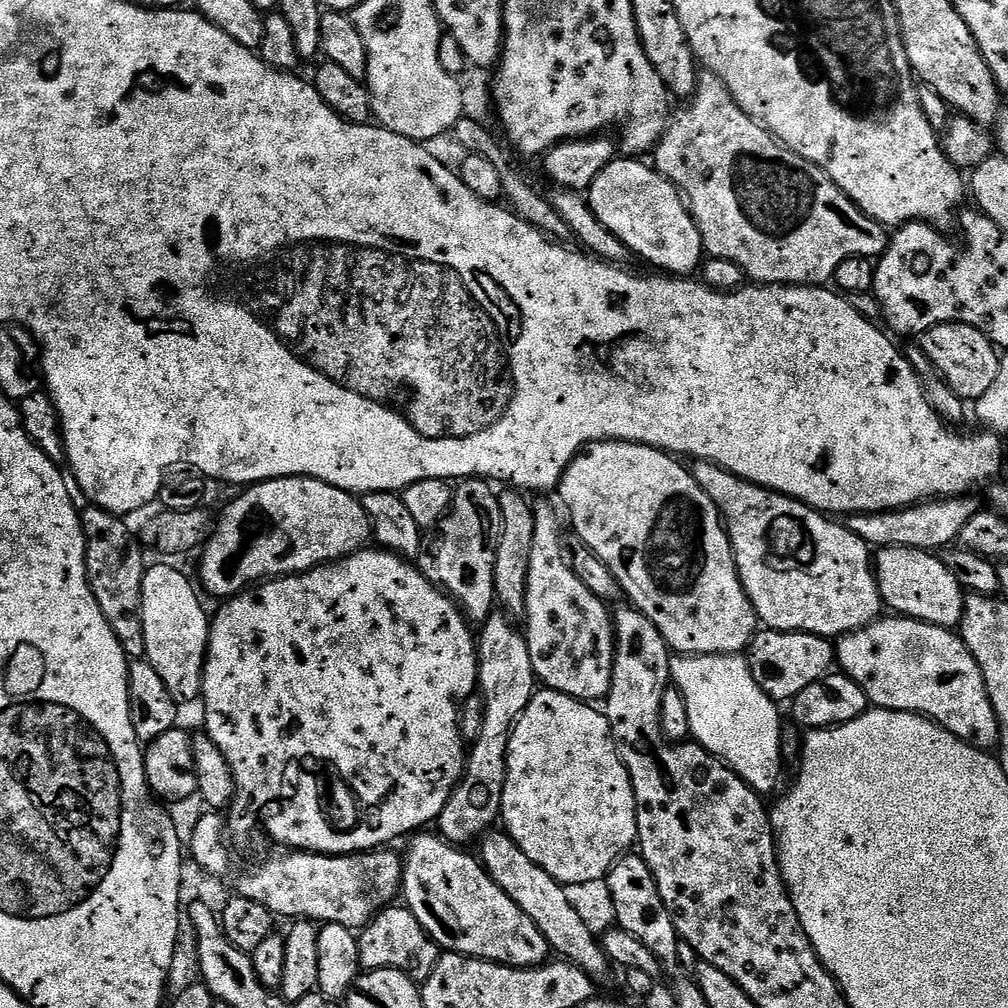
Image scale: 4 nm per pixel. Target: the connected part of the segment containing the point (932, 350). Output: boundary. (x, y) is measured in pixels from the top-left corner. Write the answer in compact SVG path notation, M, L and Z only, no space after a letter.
M940 324L937 328L931 328L922 337L922 347L932 367L965 402L975 402L982 398L998 375L1001 357L996 345L968 324Z

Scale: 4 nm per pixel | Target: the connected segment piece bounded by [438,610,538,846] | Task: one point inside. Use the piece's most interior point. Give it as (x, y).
(507, 680)

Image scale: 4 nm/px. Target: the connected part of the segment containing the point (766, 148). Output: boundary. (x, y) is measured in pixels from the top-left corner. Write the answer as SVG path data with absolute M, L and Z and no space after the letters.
M707 70L699 73L696 81L696 93L685 104L688 105L677 116L675 113L671 117L669 126L664 132L664 137L656 143L654 149L654 157L656 156L654 167L672 185L680 189L688 209L692 211L692 217L698 226L698 234L702 234L704 250L709 257L717 256L720 260L729 260L730 263L737 264L752 279L749 281L755 282L760 286L767 286L769 284L824 286L831 281L834 270L838 270L838 266L842 266L842 262L846 262L846 258L854 258L855 256L879 258L883 256L884 251L888 249L888 241L890 239L889 229L877 220L872 220L868 217L818 166L814 166L810 162L806 162L806 158L794 154L785 144L781 144L767 128L751 120L740 108L740 103L730 94L730 90L714 73Z

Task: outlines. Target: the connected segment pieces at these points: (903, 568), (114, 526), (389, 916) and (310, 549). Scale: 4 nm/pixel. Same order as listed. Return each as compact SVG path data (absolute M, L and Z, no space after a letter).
M882 548L875 553L874 571L881 601L887 607L889 604L893 613L939 628L955 629L959 625L966 592L939 555L916 548Z
M88 506L85 509L82 512L82 527L90 590L106 622L110 622L110 630L114 630L118 646L122 646L129 661L143 660L145 655L142 634L142 578L146 567L145 549L137 537L137 541L132 537L131 530L124 525L127 523L121 517L113 516L111 512L95 506Z
M407 906L396 907L380 909L359 933L361 969L373 972L389 968L406 974L414 981L426 981L440 960L442 949L439 944L434 943L430 934L426 934L422 922L414 918Z
M283 476L245 487L241 492L244 493L234 497L217 520L215 517L199 553L199 583L202 588L204 583L203 591L212 596L231 598L261 582L297 576L324 564L333 564L361 551L372 540L370 518L366 518L366 510L362 510L359 499L353 493L343 492L321 480L311 480L308 476Z

